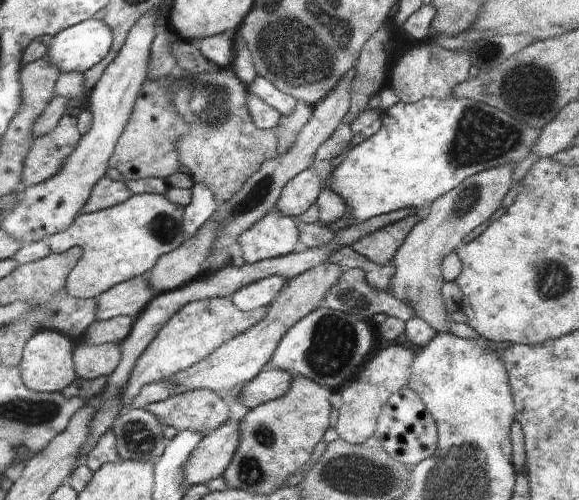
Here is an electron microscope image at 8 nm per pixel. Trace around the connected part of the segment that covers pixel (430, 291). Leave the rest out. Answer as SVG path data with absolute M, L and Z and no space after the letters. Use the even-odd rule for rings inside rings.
M505 164L483 170L475 176L468 177L451 192L433 200L389 261L394 267L394 272L387 292L395 299L405 302L412 309L413 315L423 319L437 332L450 332L450 317L444 306L445 281L441 262L467 237L471 229L487 221L501 207L503 197L507 195L509 187L514 185L511 181L511 171L515 169L515 165L517 164Z

